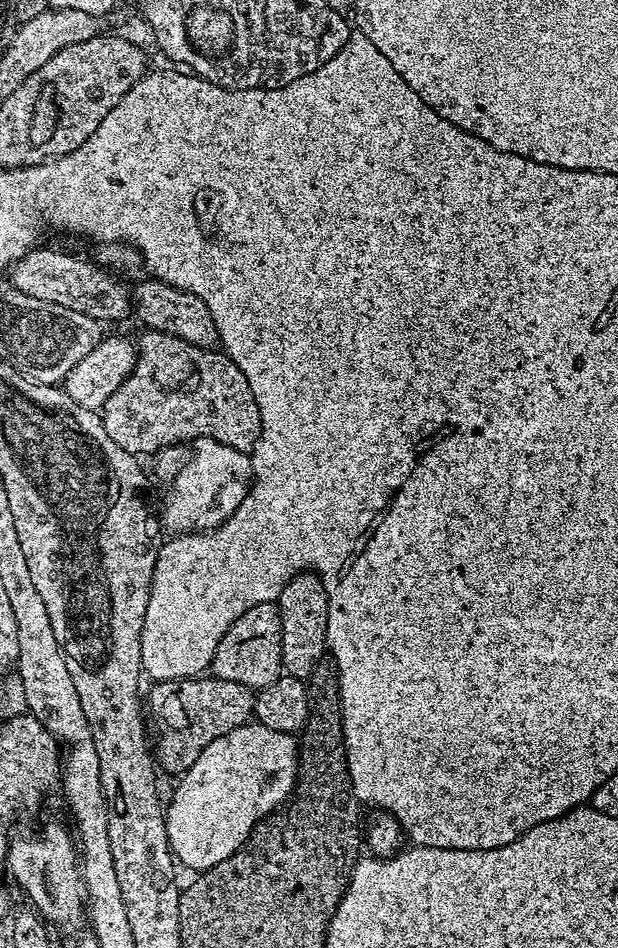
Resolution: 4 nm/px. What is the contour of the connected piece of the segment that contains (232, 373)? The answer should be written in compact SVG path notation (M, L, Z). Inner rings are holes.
M148 330L143 334L134 370L102 409L110 438L133 454L156 454L165 446L179 445L179 440L191 442L202 436L251 453L260 437L258 402L254 402L254 390L236 362L223 350L190 346L190 342L165 332Z

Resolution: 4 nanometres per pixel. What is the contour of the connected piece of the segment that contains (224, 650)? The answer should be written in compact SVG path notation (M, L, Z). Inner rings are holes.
M279 603L250 606L250 610L242 614L242 618L235 620L230 630L222 634L222 642L218 642L218 650L214 650L210 672L215 679L238 682L253 690L278 682L280 677L285 675Z

